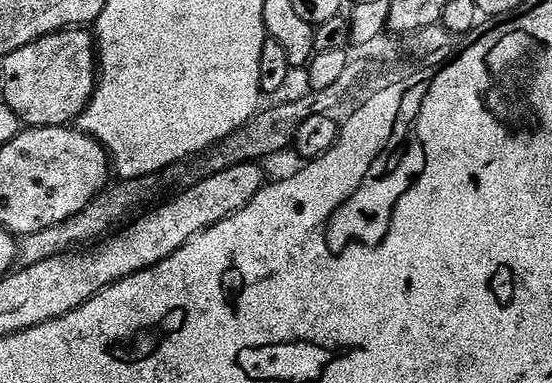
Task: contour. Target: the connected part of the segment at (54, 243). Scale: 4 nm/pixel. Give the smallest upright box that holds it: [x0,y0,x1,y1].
[17,95,325,267]

